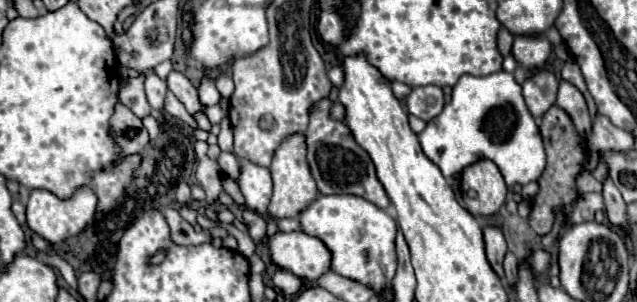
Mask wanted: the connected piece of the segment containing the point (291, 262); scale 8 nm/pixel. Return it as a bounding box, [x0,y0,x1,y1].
[268,232,328,280]

